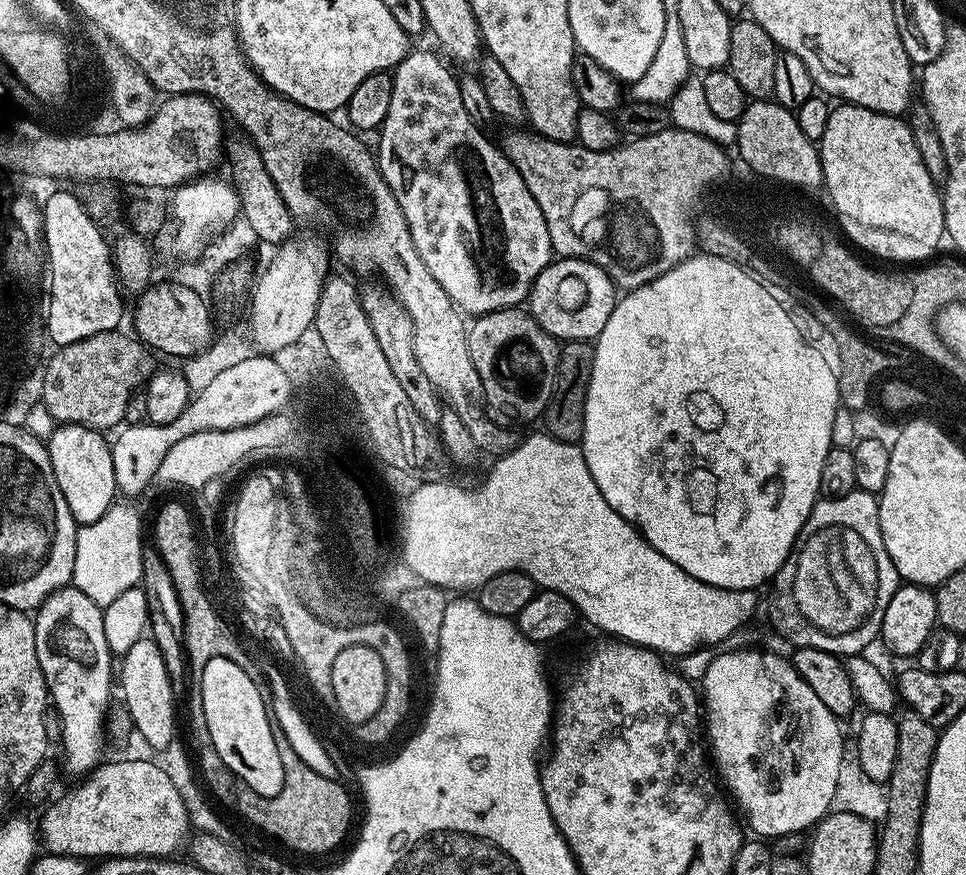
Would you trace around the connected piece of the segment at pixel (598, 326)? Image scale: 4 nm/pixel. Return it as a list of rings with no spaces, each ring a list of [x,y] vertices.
[[[563,257],[555,259],[539,272],[532,283],[526,306],[539,325],[557,340],[590,342],[600,336],[617,299],[616,285],[596,263]]]

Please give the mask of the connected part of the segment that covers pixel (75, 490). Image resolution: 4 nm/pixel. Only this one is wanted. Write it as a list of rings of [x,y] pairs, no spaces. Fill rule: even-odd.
[[[61,424],[46,441],[54,478],[58,478],[66,506],[70,506],[70,514],[77,525],[98,522],[118,496],[112,446],[107,439],[104,441],[104,436],[103,431],[84,424]]]

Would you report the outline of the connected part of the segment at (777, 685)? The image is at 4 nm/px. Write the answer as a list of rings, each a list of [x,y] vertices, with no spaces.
[[[756,646],[716,654],[705,672],[702,687],[706,740],[712,743],[710,756],[715,771],[726,788],[728,783],[727,791],[736,795],[749,826],[756,831],[753,833],[760,838],[775,838],[791,831],[805,831],[809,827],[808,812],[825,811],[828,780],[836,776],[836,732],[822,698],[810,690],[791,659],[783,660],[776,652],[759,652]]]

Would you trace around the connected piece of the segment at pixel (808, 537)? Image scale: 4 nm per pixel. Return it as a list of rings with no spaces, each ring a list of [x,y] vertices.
[[[853,490],[847,492],[844,496],[821,498],[816,501],[810,518],[806,518],[806,522],[802,526],[802,530],[796,539],[796,544],[792,547],[791,554],[788,555],[786,562],[780,567],[779,572],[777,572],[774,577],[774,585],[776,584],[777,592],[776,597],[772,600],[772,624],[786,639],[793,640],[793,645],[795,645],[796,648],[817,648],[818,650],[826,650],[841,658],[855,656],[868,650],[864,648],[870,647],[872,639],[875,641],[877,637],[879,637],[882,618],[886,614],[886,606],[890,606],[890,598],[894,598],[894,594],[901,583],[902,581],[898,570],[894,566],[894,562],[890,562],[890,554],[886,554],[886,542],[882,542],[880,505],[877,497],[870,492]]]

